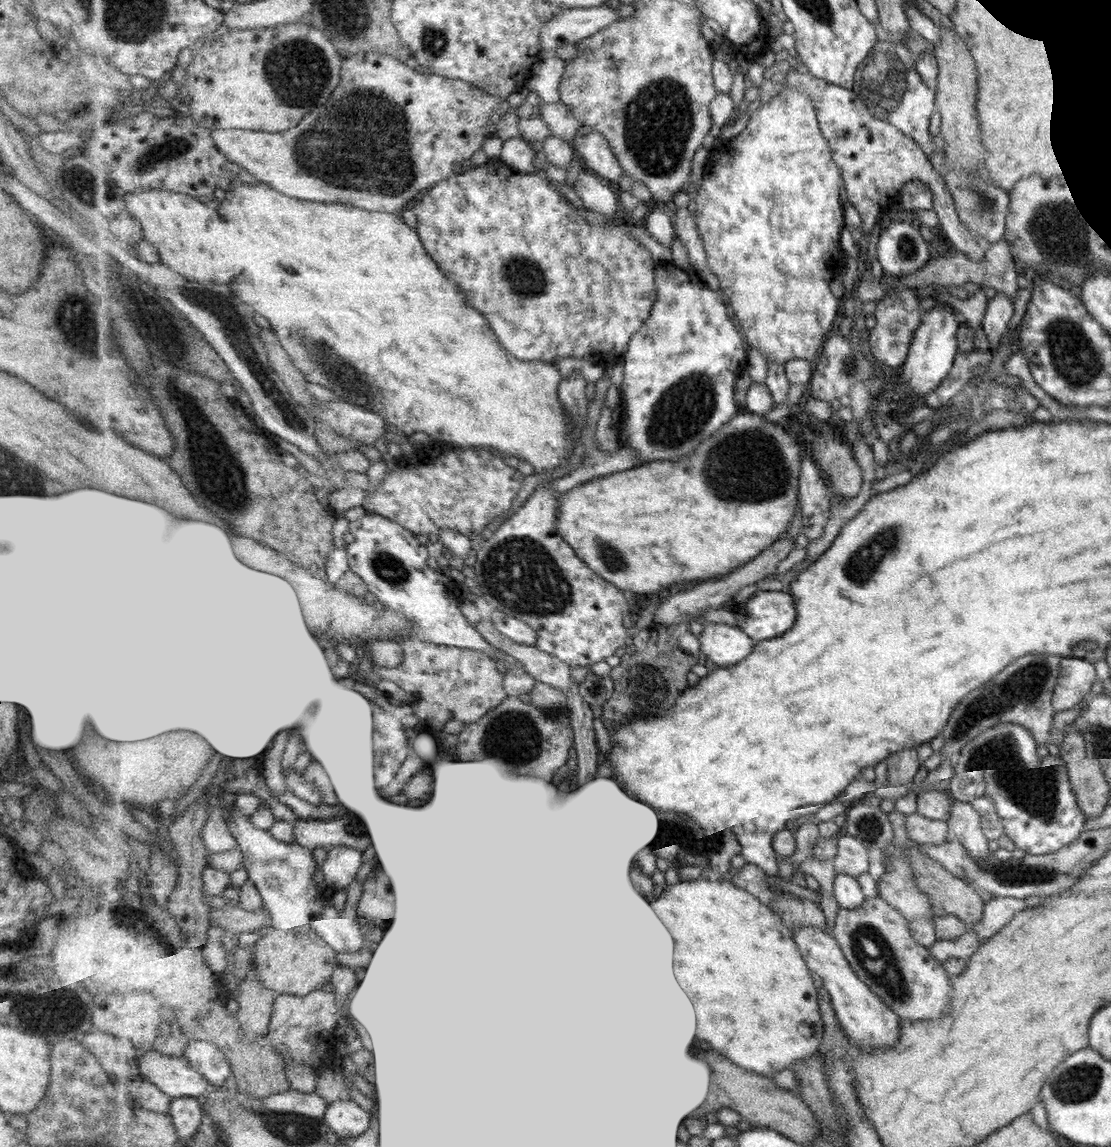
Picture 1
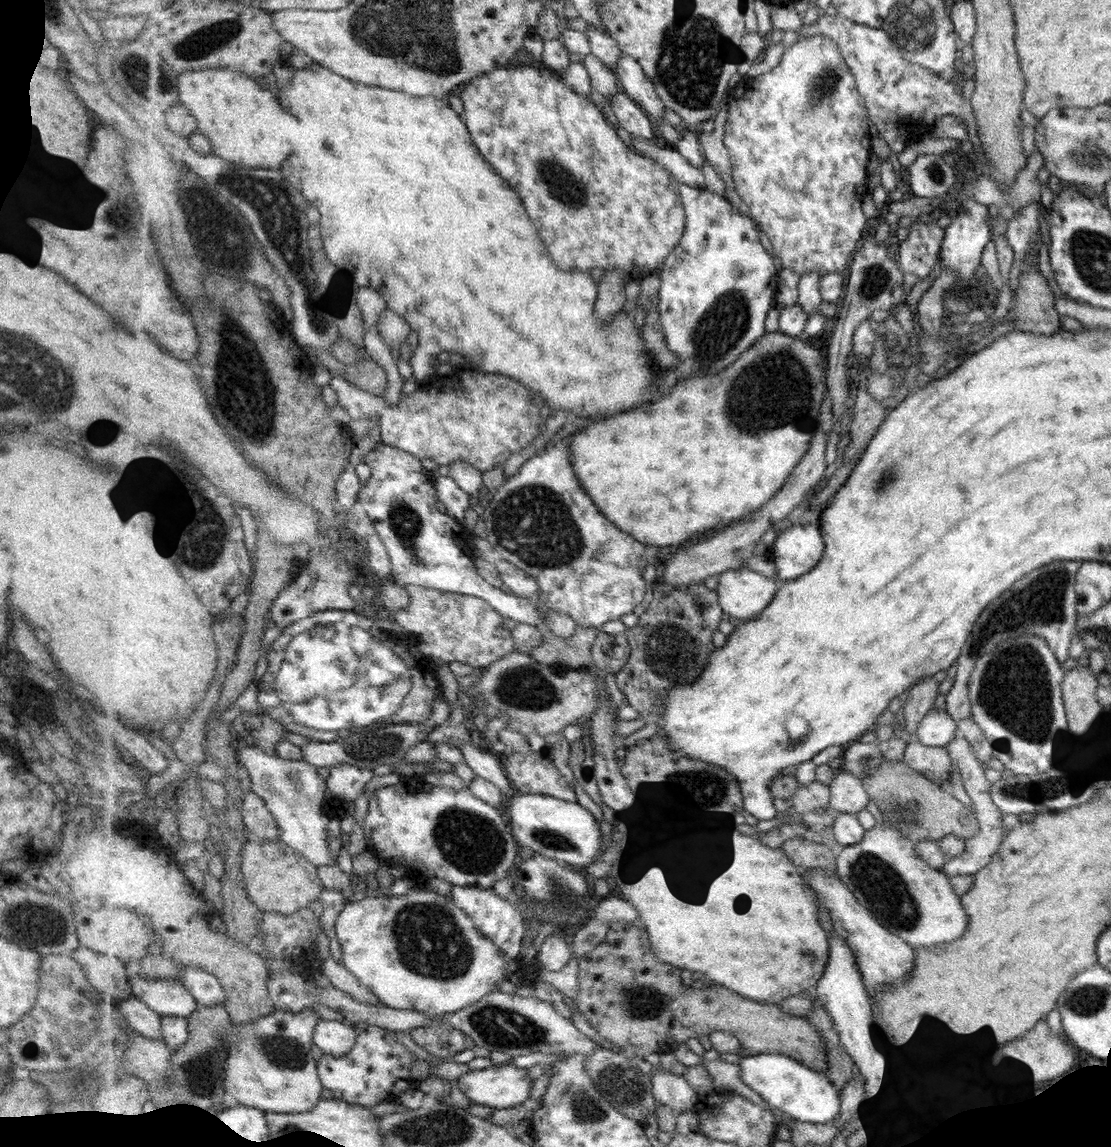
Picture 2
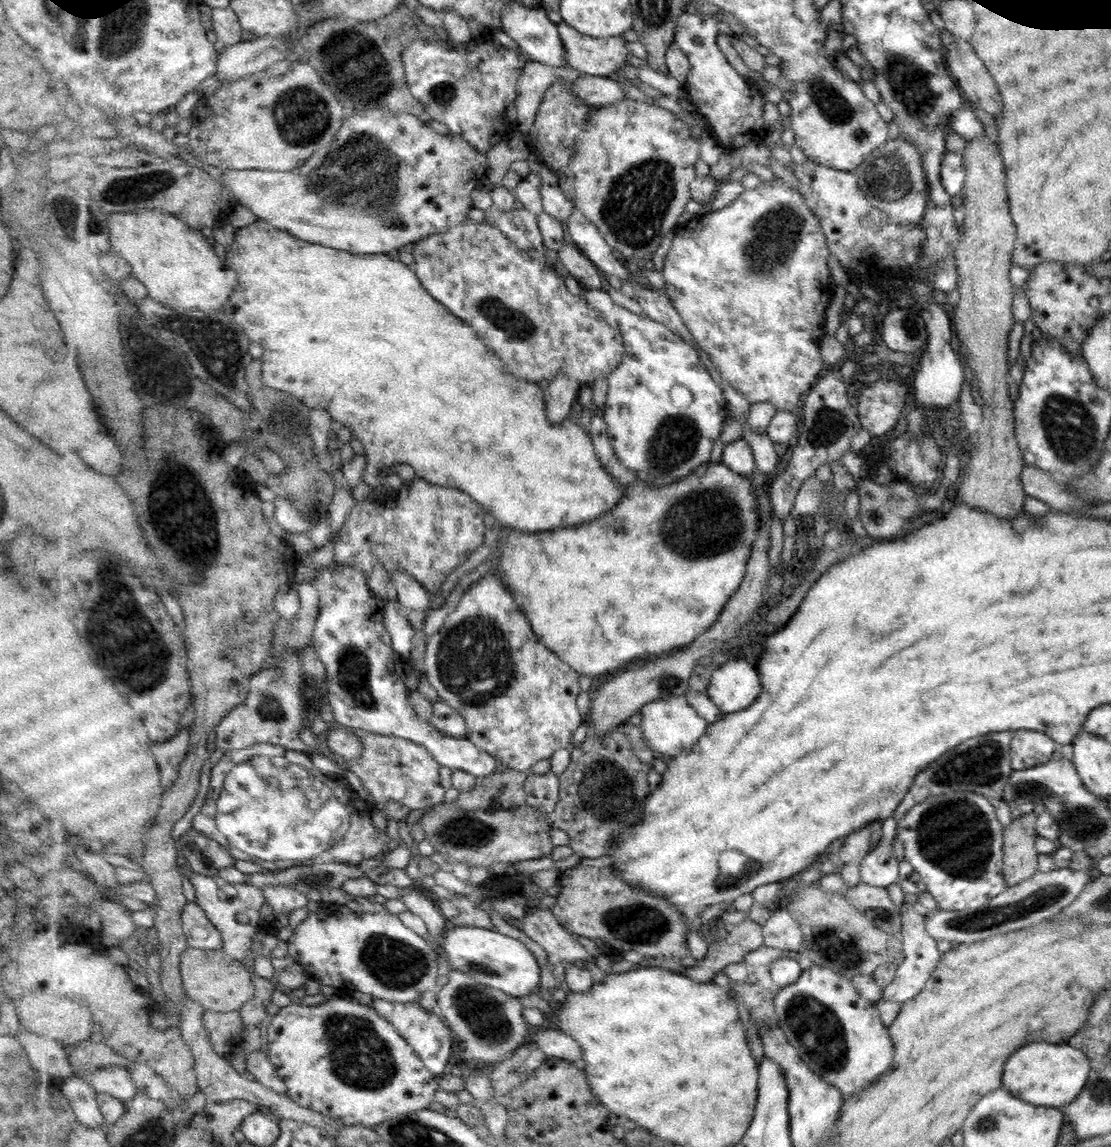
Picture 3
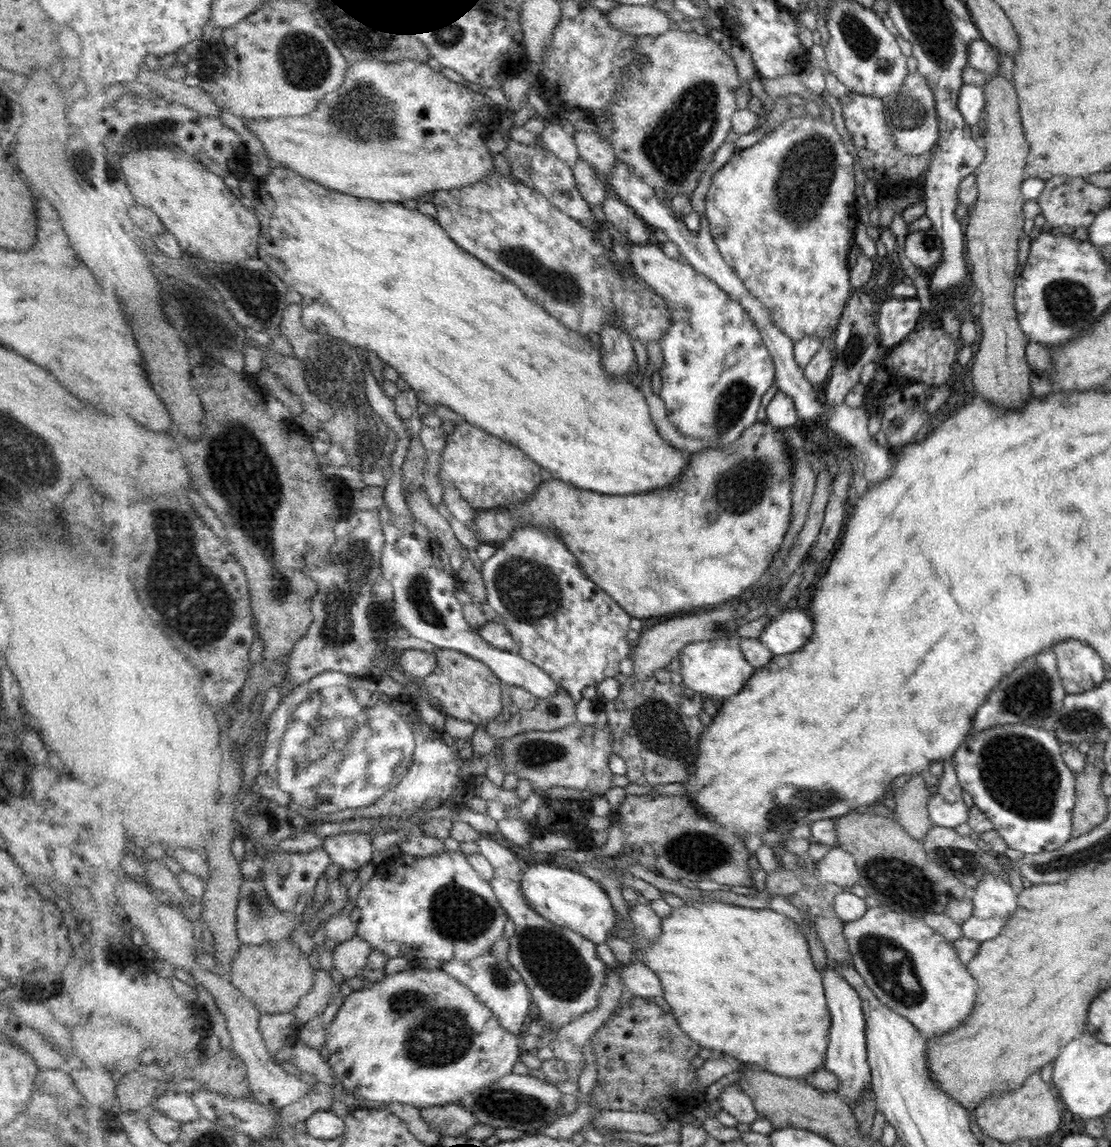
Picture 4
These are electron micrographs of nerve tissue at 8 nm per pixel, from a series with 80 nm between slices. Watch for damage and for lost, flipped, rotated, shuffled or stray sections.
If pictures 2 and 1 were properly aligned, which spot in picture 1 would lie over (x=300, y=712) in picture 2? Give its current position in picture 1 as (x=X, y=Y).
(x=305, y=790)

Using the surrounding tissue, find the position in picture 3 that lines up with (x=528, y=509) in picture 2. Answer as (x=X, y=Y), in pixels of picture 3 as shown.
(x=473, y=638)

